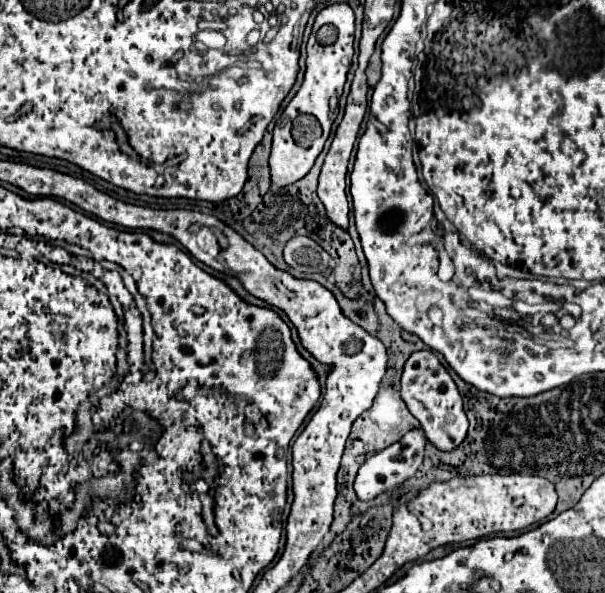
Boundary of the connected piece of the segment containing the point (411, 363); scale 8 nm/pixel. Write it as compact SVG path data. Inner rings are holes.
M416 351L408 357L402 371L402 399L408 411L420 421L420 427L426 433L426 439L432 441L438 449L450 451L458 447L468 431L468 419L462 409L462 397L456 389L454 379L448 375L444 365L432 351Z

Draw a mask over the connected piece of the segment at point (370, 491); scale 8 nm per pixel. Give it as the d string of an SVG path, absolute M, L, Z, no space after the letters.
M412 429L400 441L392 443L390 447L386 447L380 453L372 455L370 459L366 459L366 463L362 463L362 467L360 467L358 475L356 475L356 481L354 481L356 497L360 501L372 501L374 497L378 497L378 495L382 495L386 491L392 491L398 485L402 485L406 479L410 479L418 471L418 467L422 465L426 443L428 441L424 439L424 433L418 431L418 429Z

